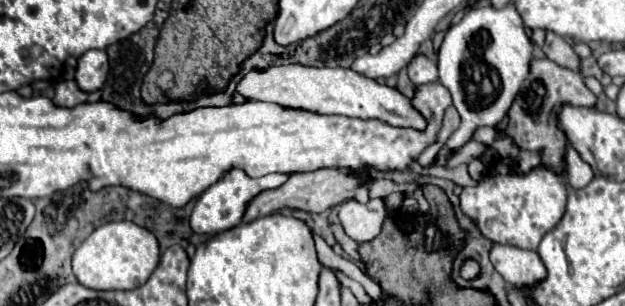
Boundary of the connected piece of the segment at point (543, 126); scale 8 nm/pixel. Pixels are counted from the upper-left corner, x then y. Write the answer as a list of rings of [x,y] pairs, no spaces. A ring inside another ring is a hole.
[[[548,57],[532,59],[530,61],[530,73],[526,81],[522,83],[510,111],[508,111],[508,127],[506,131],[514,137],[516,145],[520,149],[528,151],[542,151],[542,163],[552,167],[554,171],[564,171],[564,149],[566,149],[566,137],[556,127],[556,117],[552,113],[552,107],[560,101],[572,103],[572,105],[596,105],[596,97],[588,91],[588,87],[582,81],[582,75],[564,69],[562,65],[556,65]]]

